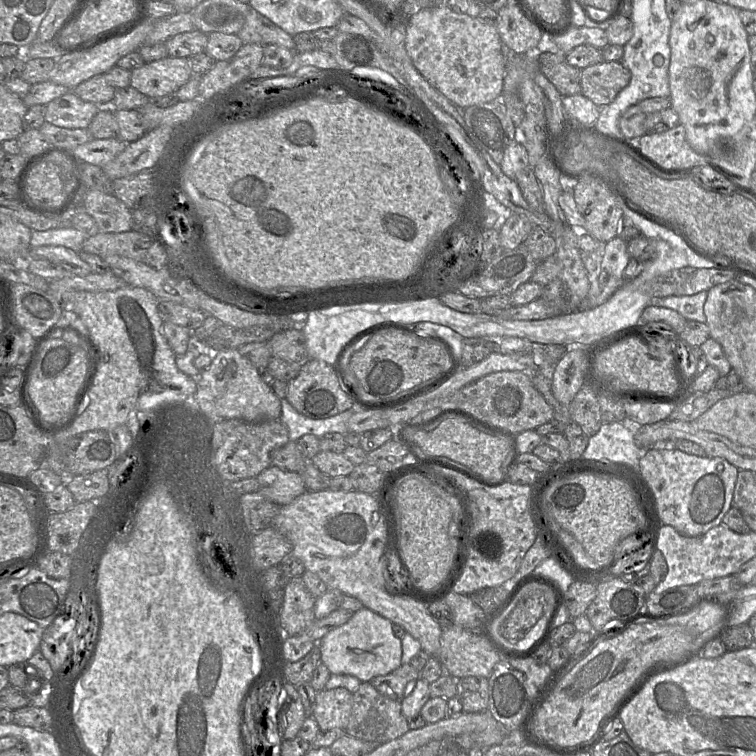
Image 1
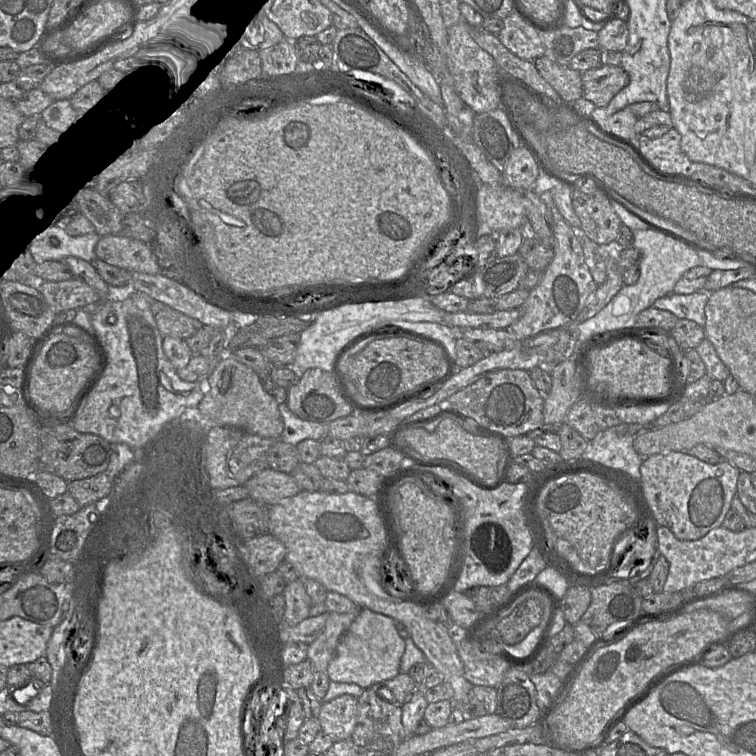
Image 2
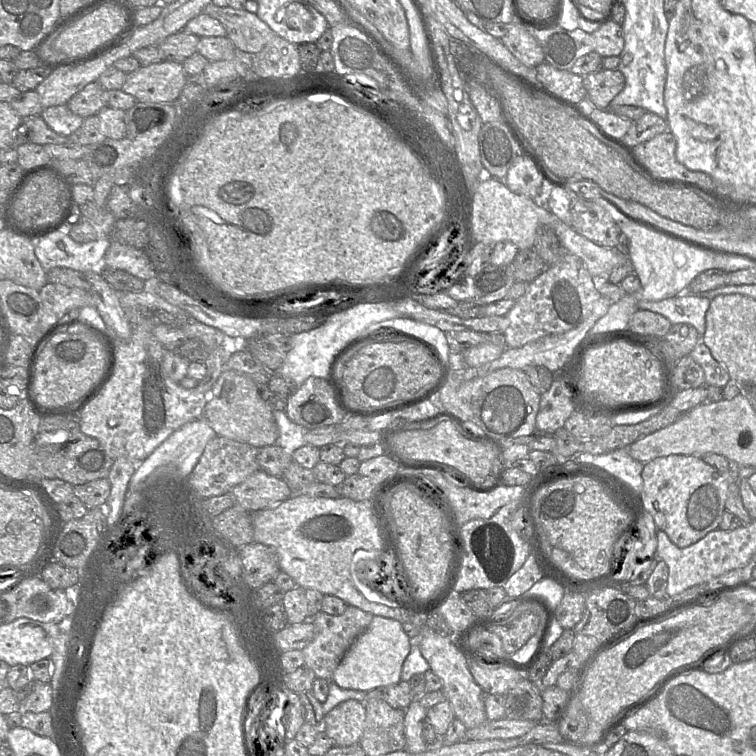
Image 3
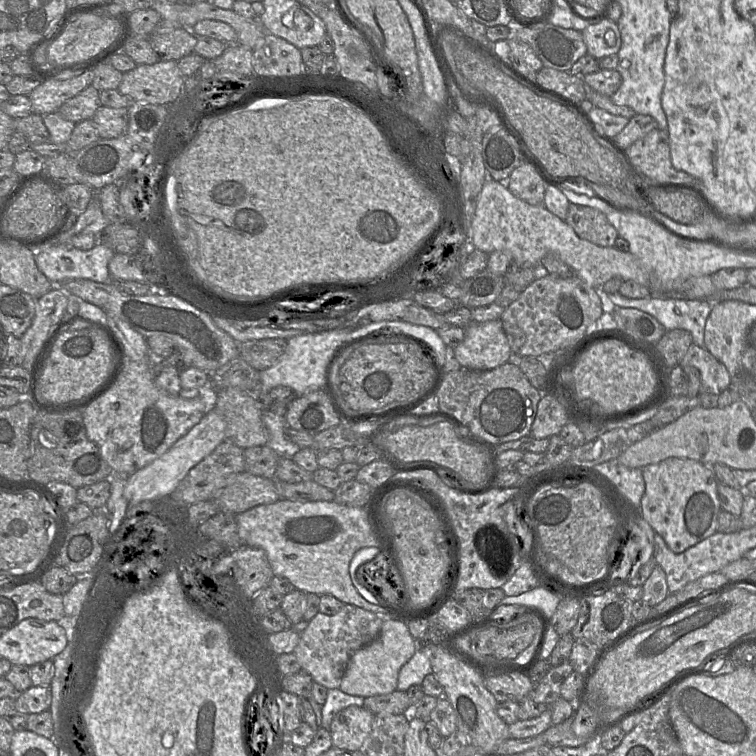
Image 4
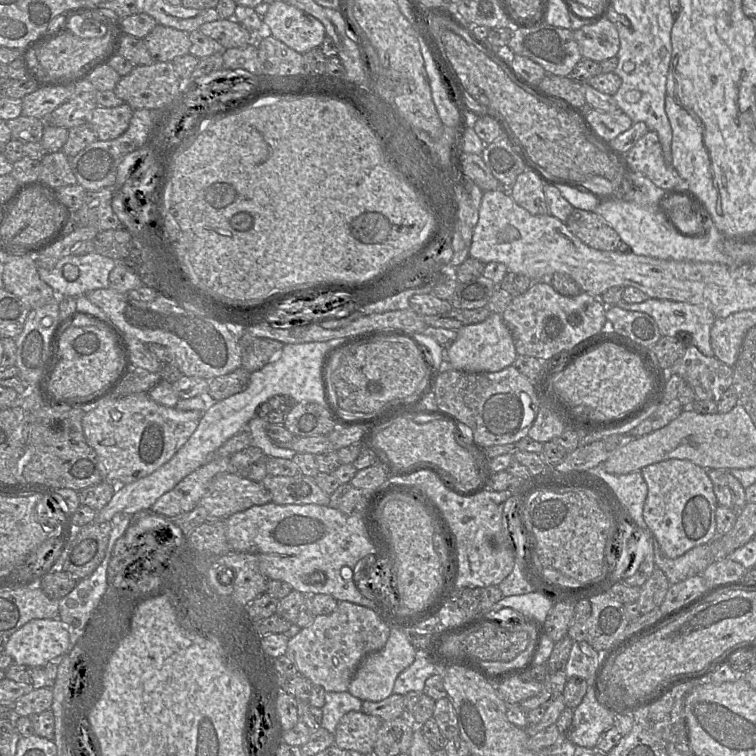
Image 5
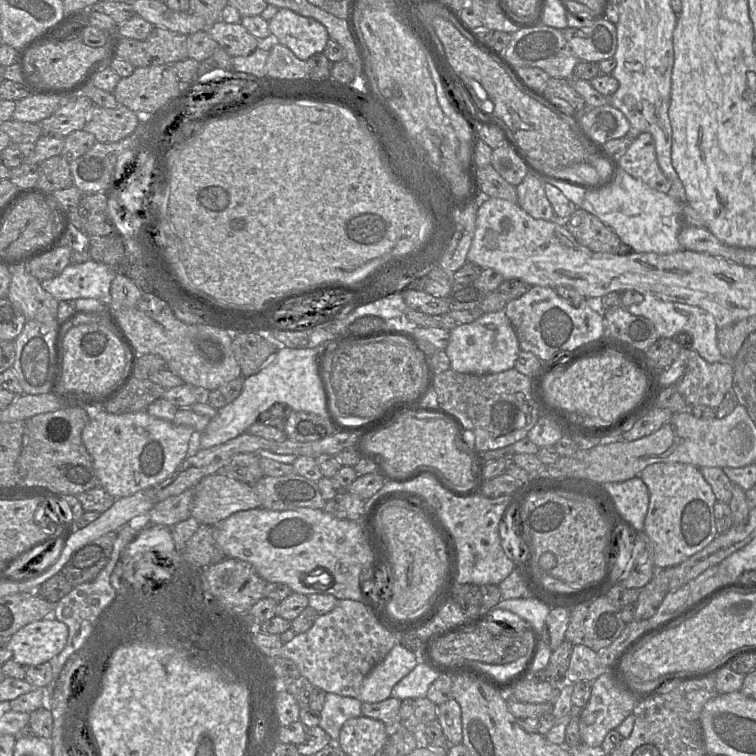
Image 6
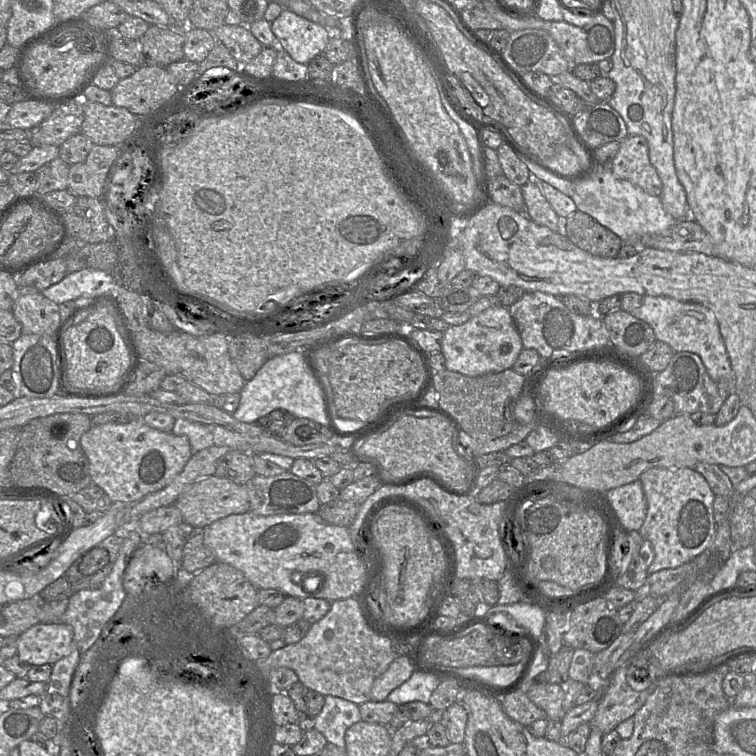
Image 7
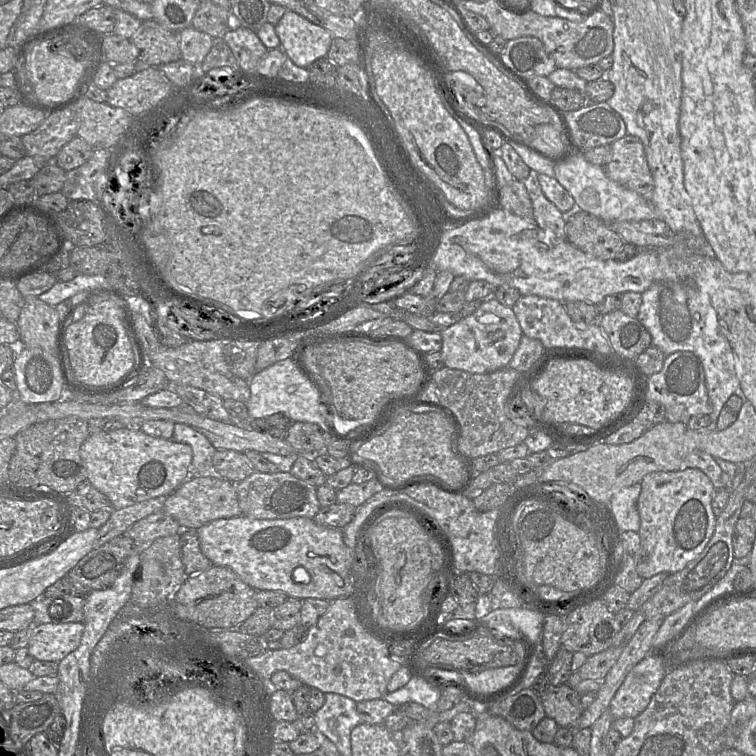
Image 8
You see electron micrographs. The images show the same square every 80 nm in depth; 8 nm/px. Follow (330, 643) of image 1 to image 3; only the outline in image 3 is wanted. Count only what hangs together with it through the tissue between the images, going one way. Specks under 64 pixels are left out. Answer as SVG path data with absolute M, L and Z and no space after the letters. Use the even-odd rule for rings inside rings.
M373 615L368 627L354 640L335 669L332 682L343 689L364 692L397 684L401 681L402 666L411 646L411 639L404 631L401 622Z

